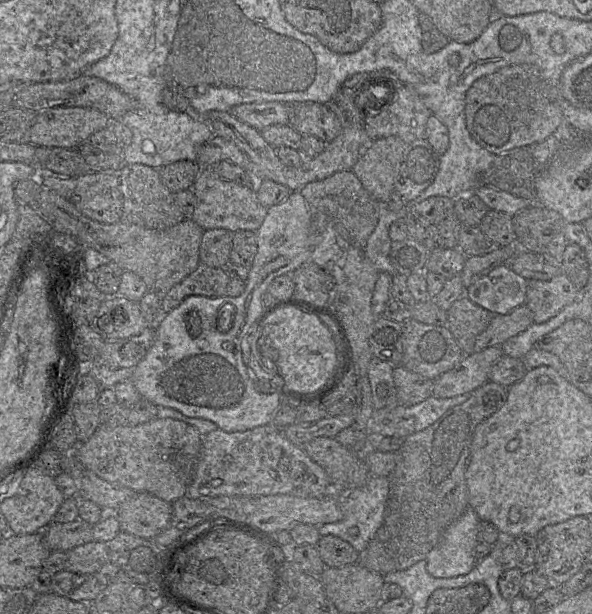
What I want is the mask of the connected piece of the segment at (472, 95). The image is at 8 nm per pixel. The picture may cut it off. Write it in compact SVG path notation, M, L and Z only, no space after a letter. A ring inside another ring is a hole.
M531 64L506 66L476 80L466 92L465 122L471 137L485 150L499 156L540 143L565 122L562 109L552 100L552 85Z

